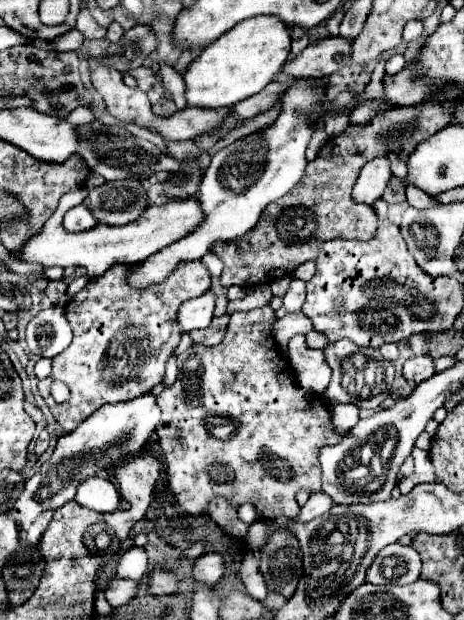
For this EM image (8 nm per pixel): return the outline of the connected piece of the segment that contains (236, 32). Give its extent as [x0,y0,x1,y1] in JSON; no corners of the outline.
[186,17,290,109]

